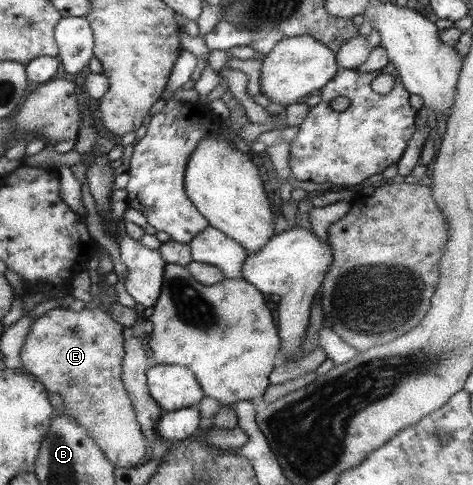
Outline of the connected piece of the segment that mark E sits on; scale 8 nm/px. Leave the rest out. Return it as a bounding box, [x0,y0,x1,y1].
[20,307,146,467]

